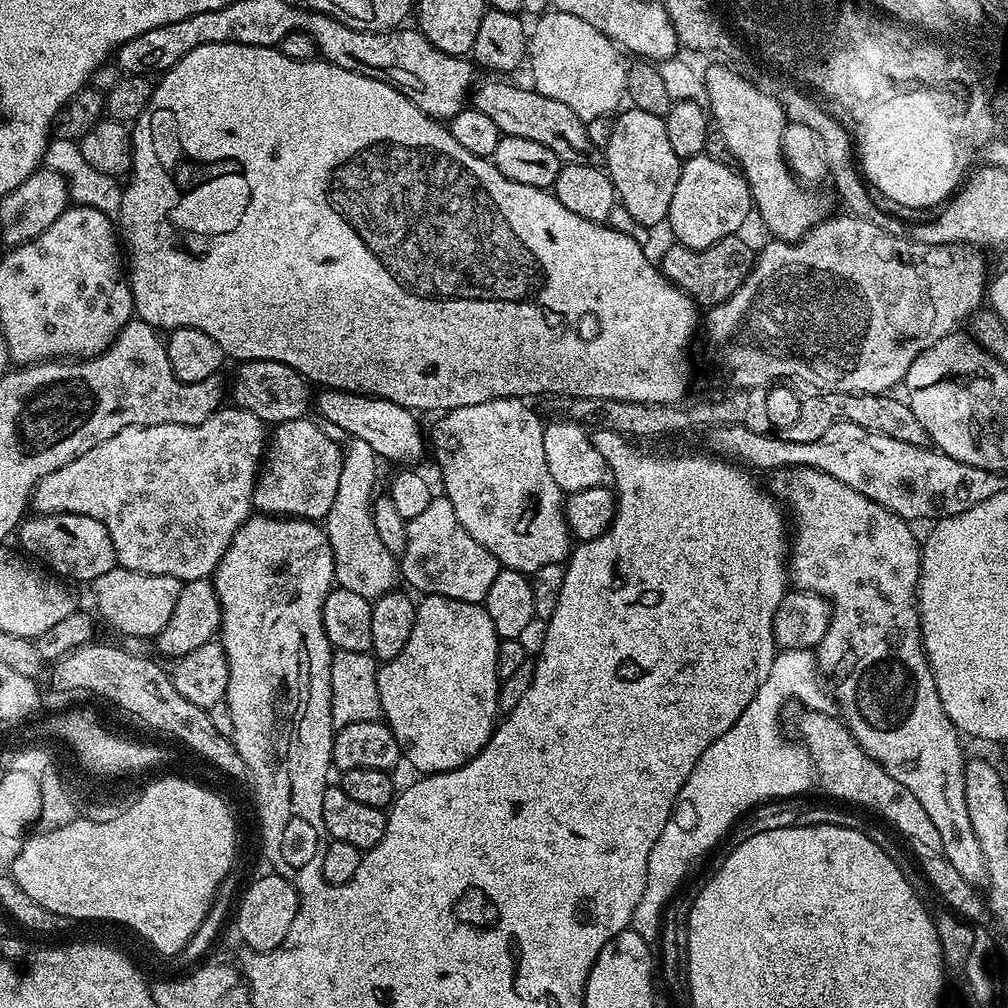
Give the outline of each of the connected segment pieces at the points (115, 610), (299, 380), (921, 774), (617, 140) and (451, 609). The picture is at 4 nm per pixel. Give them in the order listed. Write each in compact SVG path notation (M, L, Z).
M113 570L91 581L92 600L100 611L99 619L106 620L124 636L149 636L155 638L170 622L178 606L181 581L174 577L152 576L144 572Z
M245 360L237 368L240 369L232 384L230 380L230 400L235 407L254 414L268 426L303 420L309 415L314 404L314 392L311 392L309 380L298 370L273 360Z
M789 468L787 470L781 471L779 473L780 476L780 492L779 495L782 497L784 495L783 503L786 505L788 503L787 511L790 513L792 511L792 516L796 519L796 532L794 528L794 535L790 540L790 555L786 560L786 567L788 570L788 574L791 580L791 583L795 585L799 591L802 592L813 592L814 594L818 594L819 596L824 597L825 600L828 601L831 610L832 617L830 618L830 626L826 630L826 634L822 638L822 642L816 645L814 651L816 653L816 667L820 669L821 673L826 674L827 679L830 681L832 679L832 684L836 687L836 696L834 692L834 704L836 704L840 709L838 709L839 715L842 717L844 721L844 725L848 728L848 733L850 733L857 742L862 746L862 750L866 750L866 754L870 754L870 758L874 758L879 762L880 765L886 770L886 774L890 774L890 778L898 778L898 782L902 782L902 786L906 786L906 790L910 790L910 794L914 794L914 798L918 798L918 802L922 802L923 808L926 810L926 814L929 818L934 821L934 826L938 830L938 834L942 837L942 854L947 858L950 862L950 866L955 866L958 869L958 874L962 874L962 878L966 878L966 882L970 882L971 884L980 886L985 883L986 880L986 862L982 858L982 846L978 846L978 836L974 834L974 825L970 822L970 810L966 808L966 782L964 781L964 765L966 763L966 755L964 756L964 748L960 745L960 740L962 741L961 733L957 732L956 727L954 726L954 722L950 722L950 718L946 714L946 710L942 710L942 698L938 698L938 686L934 686L934 674L930 670L930 666L928 665L928 655L924 652L924 643L922 642L922 638L920 637L920 606L918 603L918 593L920 590L920 553L922 551L921 541L916 540L916 536L912 533L913 525L909 523L907 520L903 520L901 516L898 514L894 514L890 510L886 510L886 506L882 506L878 502L874 502L870 498L866 498L866 494L858 494L858 490L854 490L850 486L846 486L846 482L838 482L838 478L834 478L830 474L826 474L825 472L819 472L816 468Z
M629 107L627 111L615 117L614 134L610 134L610 142L602 149L603 163L623 211L629 212L634 222L652 230L655 224L663 225L668 219L682 162L670 146L664 117L646 114L641 108Z
M425 595L417 603L414 630L410 630L410 638L406 638L402 654L381 663L376 673L383 719L394 734L403 759L409 760L417 768L417 773L454 770L477 756L490 742L500 712L500 641L483 603L456 601L437 595Z

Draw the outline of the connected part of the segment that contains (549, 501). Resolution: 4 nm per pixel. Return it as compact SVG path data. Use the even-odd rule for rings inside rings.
M507 396L497 400L487 400L478 406L462 406L461 408L451 409L439 417L436 429L430 432L430 448L436 451L436 464L440 467L440 480L444 483L443 495L448 498L450 505L454 506L454 511L458 514L458 520L466 528L467 533L479 545L484 546L494 558L497 559L501 568L509 568L515 572L531 574L542 570L542 566L551 564L564 564L567 561L573 547L574 537L568 530L568 523L564 517L565 493L561 492L558 482L550 474L546 466L546 450L542 447L544 437L545 421L540 420L540 416L531 408L529 401L524 398Z

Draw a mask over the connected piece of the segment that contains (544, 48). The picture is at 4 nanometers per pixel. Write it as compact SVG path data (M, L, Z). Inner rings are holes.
M549 9L535 22L529 33L527 55L535 91L565 103L586 122L615 113L628 87L629 67L619 45L590 22L565 11Z

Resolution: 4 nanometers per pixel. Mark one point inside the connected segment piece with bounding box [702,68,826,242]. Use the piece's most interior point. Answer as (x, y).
(752, 121)

